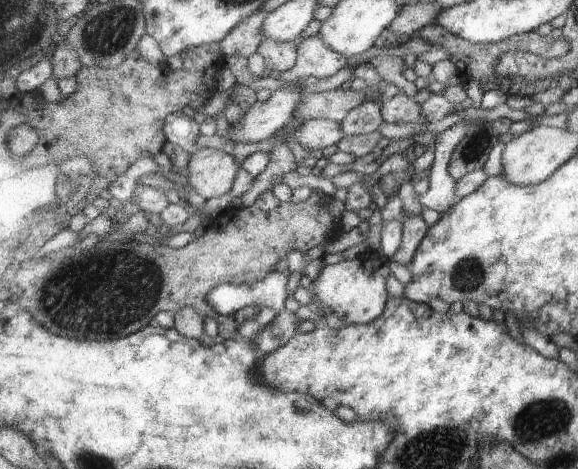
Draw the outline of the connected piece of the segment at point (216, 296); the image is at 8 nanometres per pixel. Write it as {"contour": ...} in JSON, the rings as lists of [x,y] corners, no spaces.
{"contour":[[[274,270],[268,278],[256,284],[226,284],[208,294],[208,302],[222,315],[236,315],[248,306],[268,306],[281,313],[290,296],[288,277],[291,271]]]}

